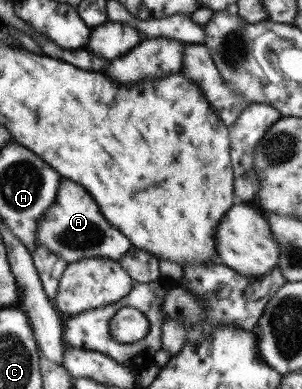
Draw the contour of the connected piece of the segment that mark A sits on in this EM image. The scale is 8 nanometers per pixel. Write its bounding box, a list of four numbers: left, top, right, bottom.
[36,178,132,263]

